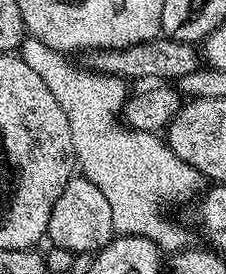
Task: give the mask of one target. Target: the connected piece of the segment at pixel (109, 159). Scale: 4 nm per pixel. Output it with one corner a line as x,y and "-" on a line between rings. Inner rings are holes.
31,35
25,36
18,55
42,78
42,83
50,87
50,95
58,99
58,107
66,111
72,132
72,149
76,152
75,164
83,177
106,195
116,233
145,237
161,251
184,249
189,244
187,231
167,221
160,214
160,208
174,201
195,198
201,192
202,178
190,163
174,155
163,136
130,129
118,122
118,115
123,114
124,102
130,96
129,82
123,77
93,73
79,64
71,65
65,54
46,47
42,39

